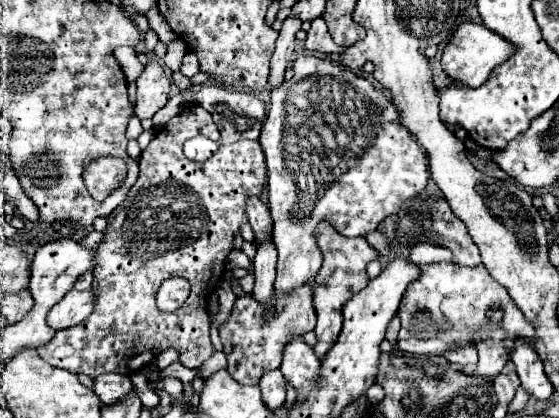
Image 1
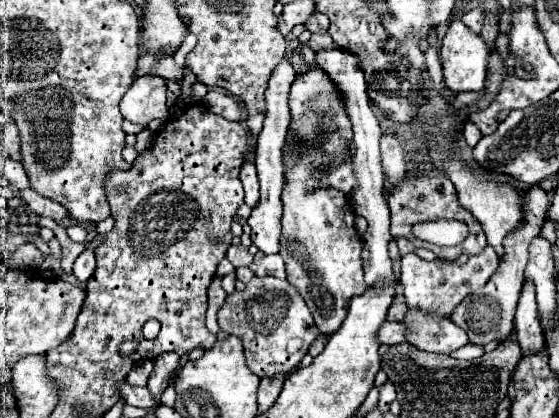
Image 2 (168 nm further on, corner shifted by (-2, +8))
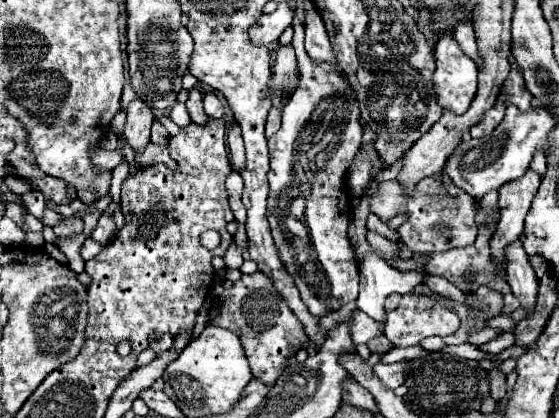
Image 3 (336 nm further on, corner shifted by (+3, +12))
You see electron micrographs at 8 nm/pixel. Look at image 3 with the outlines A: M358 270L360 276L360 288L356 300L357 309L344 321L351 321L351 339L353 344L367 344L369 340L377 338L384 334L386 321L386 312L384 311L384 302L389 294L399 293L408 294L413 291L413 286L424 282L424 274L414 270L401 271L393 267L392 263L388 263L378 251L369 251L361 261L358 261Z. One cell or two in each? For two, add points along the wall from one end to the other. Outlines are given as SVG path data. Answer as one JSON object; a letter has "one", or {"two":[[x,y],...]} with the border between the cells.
{"A":{"two":[[357,309],[370,316],[383,322]]}}

